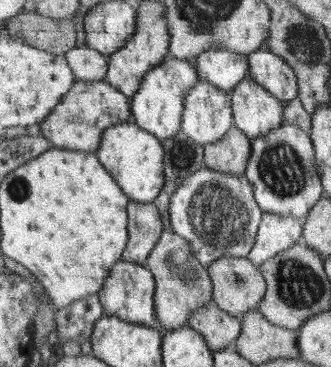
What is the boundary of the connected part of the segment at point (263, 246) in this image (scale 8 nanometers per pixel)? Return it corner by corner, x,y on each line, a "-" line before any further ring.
265,212
259,227
255,247
247,258
261,266
264,262
274,259
284,250
288,251
294,244
303,240
305,219
288,218
280,214

